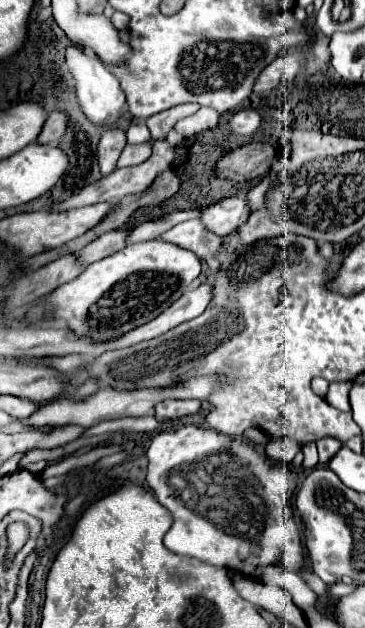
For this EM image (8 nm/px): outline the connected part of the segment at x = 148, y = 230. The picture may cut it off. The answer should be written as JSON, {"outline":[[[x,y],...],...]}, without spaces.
{"outline":[[[183,210],[183,212],[171,212],[171,214],[165,214],[157,220],[149,220],[149,222],[143,222],[139,226],[135,226],[129,234],[129,242],[127,244],[135,244],[135,242],[143,242],[143,240],[155,240],[159,238],[161,234],[165,234],[167,230],[171,230],[173,226],[185,222],[185,220],[191,220],[191,218],[201,218],[201,212],[203,210]]]}

